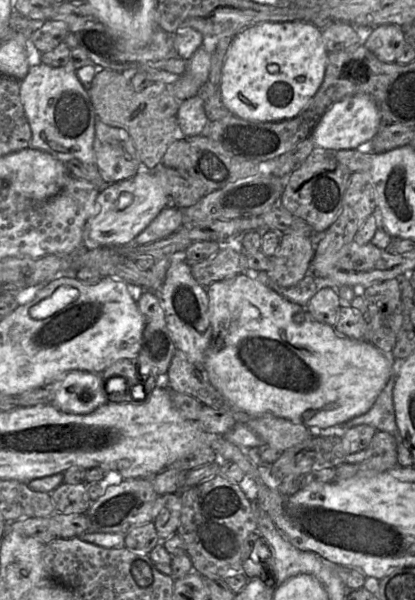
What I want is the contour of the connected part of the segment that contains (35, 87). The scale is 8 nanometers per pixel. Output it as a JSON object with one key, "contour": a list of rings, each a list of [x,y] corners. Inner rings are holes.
{"contour":[[[34,64],[19,82],[20,100],[28,120],[32,138],[30,147],[49,153],[66,164],[77,159],[95,165],[93,142],[96,116],[91,99],[71,67],[53,68]]]}

